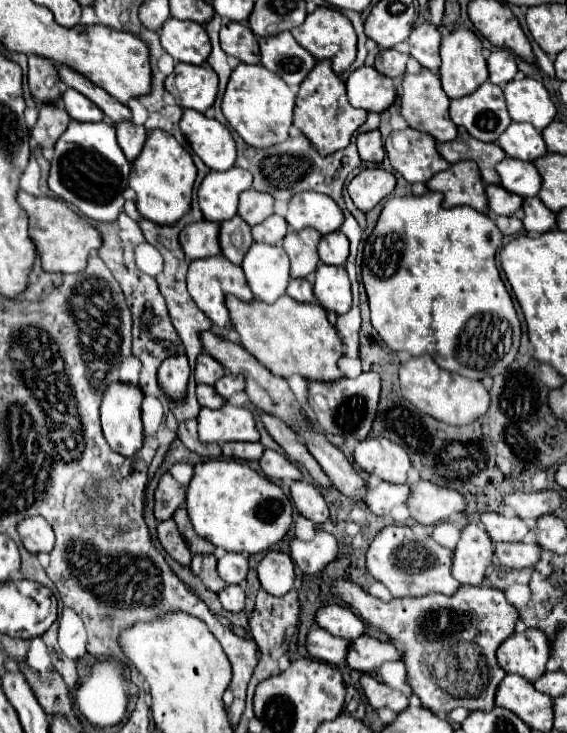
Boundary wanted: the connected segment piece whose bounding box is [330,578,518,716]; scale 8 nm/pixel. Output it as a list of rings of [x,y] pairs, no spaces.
[[[334,578],[330,594],[350,606],[366,624],[372,624],[402,646],[408,684],[428,710],[444,716],[458,706],[468,712],[488,712],[494,708],[494,692],[506,676],[496,662],[496,648],[514,632],[518,620],[516,608],[506,602],[502,590],[460,586],[452,596],[436,592],[420,598],[392,598],[390,602],[382,602],[358,584]]]

